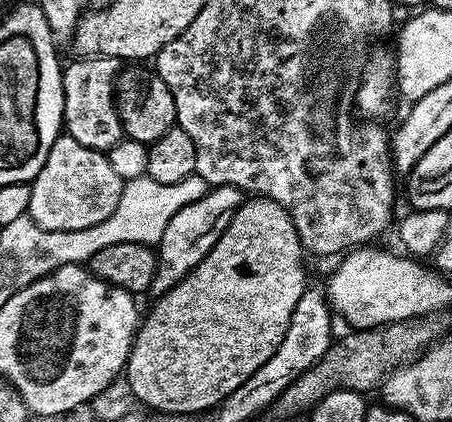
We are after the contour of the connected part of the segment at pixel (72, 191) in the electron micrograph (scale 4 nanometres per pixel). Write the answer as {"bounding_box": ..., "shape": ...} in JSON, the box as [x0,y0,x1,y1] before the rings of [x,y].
{"bounding_box":[28,133,125,231],"shape":[[[61,133],[46,153],[46,165],[31,182],[28,214],[47,231],[77,231],[98,225],[118,209],[118,197],[122,197],[125,180],[114,173],[107,154],[74,141],[67,133]]]}

